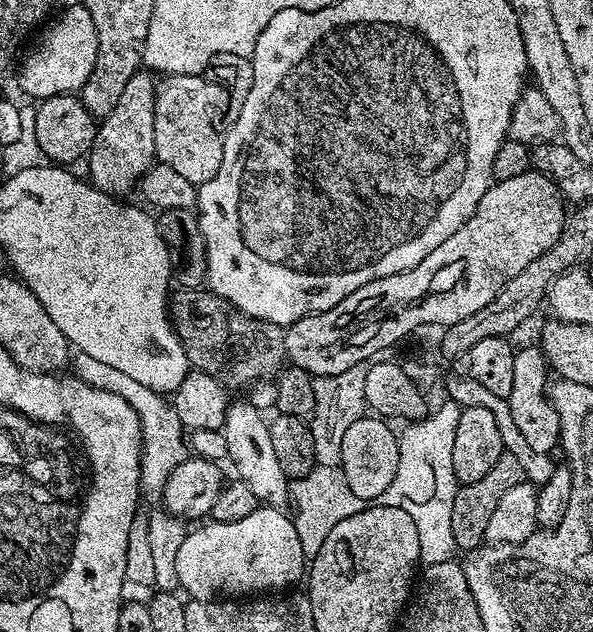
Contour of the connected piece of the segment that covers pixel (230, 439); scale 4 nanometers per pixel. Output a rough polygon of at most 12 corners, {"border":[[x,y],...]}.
{"border":[[233,402],[224,447],[235,478],[277,509],[290,503],[269,420]]}

